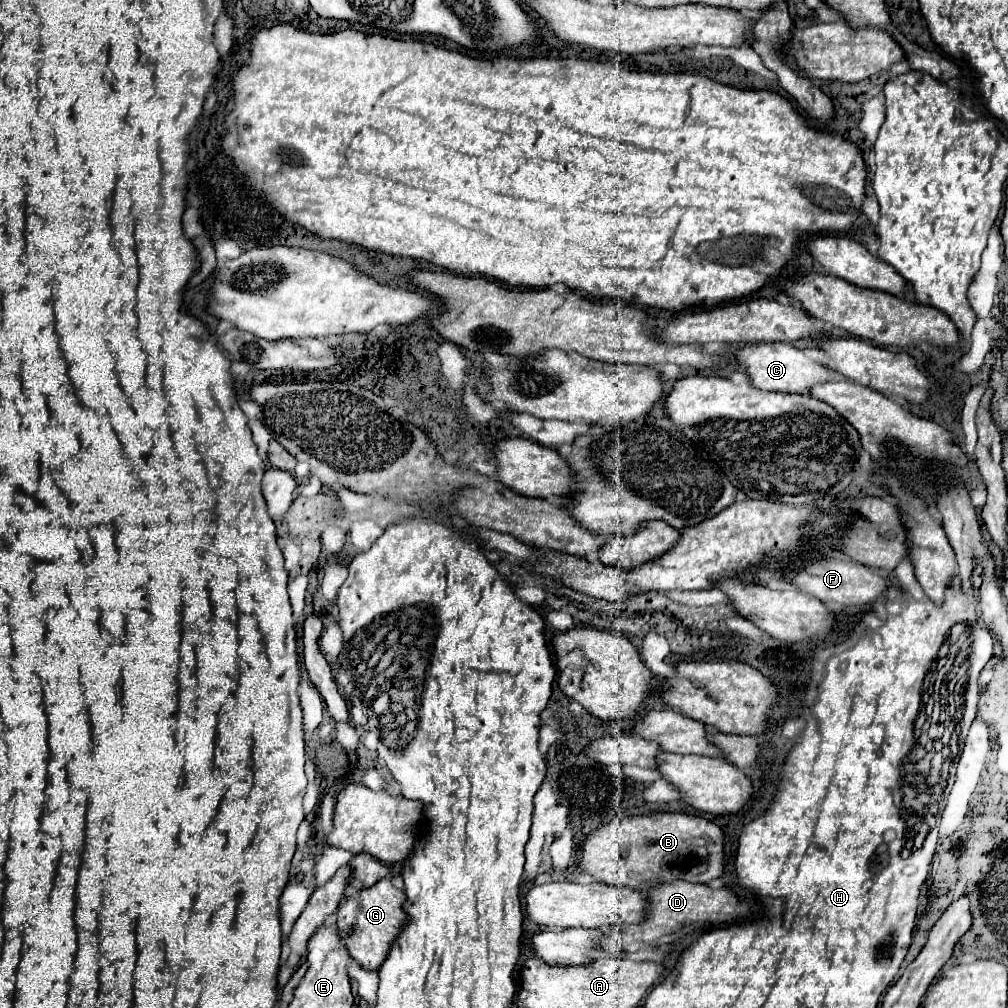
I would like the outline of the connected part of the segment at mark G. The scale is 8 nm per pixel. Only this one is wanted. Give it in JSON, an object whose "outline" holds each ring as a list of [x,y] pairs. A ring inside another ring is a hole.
{"outline":[[[384,877],[376,885],[358,891],[354,897],[346,897],[344,903],[338,907],[336,925],[340,929],[340,939],[346,945],[350,957],[356,959],[362,967],[376,971],[386,959],[392,941],[406,923],[406,913],[402,909],[402,903],[404,903],[404,891],[396,889],[390,877]]]}

